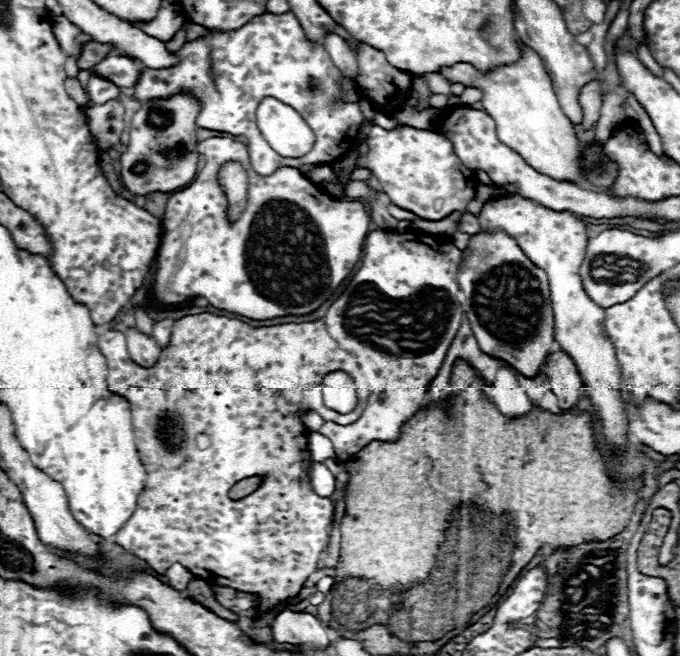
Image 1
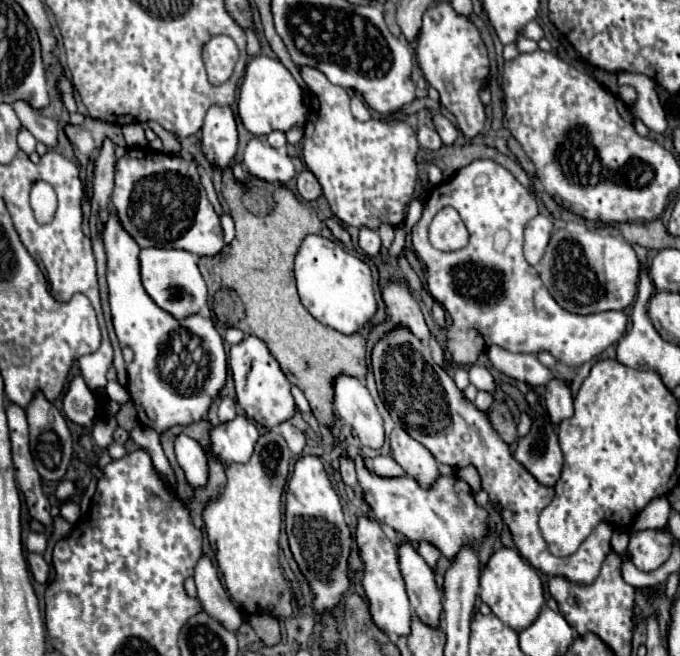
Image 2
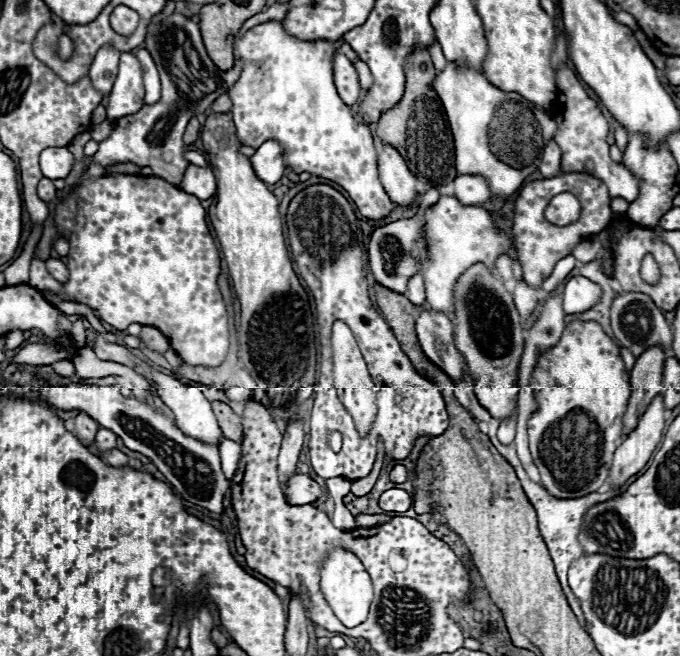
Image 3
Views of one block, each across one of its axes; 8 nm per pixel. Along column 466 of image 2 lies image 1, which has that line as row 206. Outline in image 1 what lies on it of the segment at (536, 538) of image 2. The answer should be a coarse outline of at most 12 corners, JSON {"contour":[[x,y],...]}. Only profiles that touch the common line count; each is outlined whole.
{"contour":[[372,126],[368,156],[396,206],[464,210],[478,184],[450,138]]}

